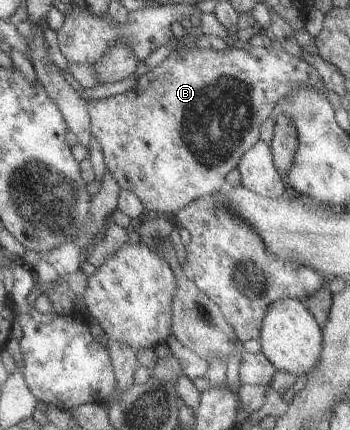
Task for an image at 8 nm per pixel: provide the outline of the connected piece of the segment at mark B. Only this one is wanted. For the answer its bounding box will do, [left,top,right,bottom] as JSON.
[88,39,325,215]

